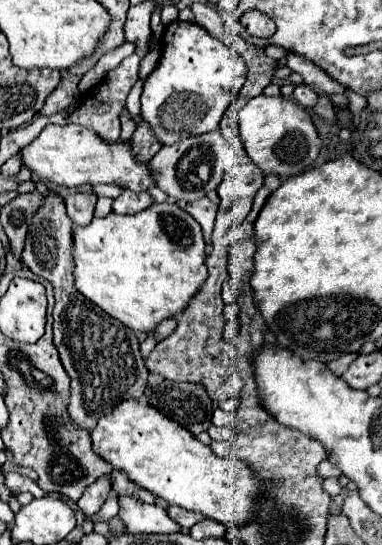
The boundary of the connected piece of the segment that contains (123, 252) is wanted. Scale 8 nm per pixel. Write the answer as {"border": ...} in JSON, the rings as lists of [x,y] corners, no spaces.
{"border":[[[155,203],[137,215],[109,213],[103,219],[93,217],[89,227],[73,231],[73,261],[75,261],[75,287],[103,307],[111,317],[119,319],[133,331],[151,333],[165,319],[179,317],[191,299],[207,281],[205,241],[199,223],[179,209],[175,203]]]}

